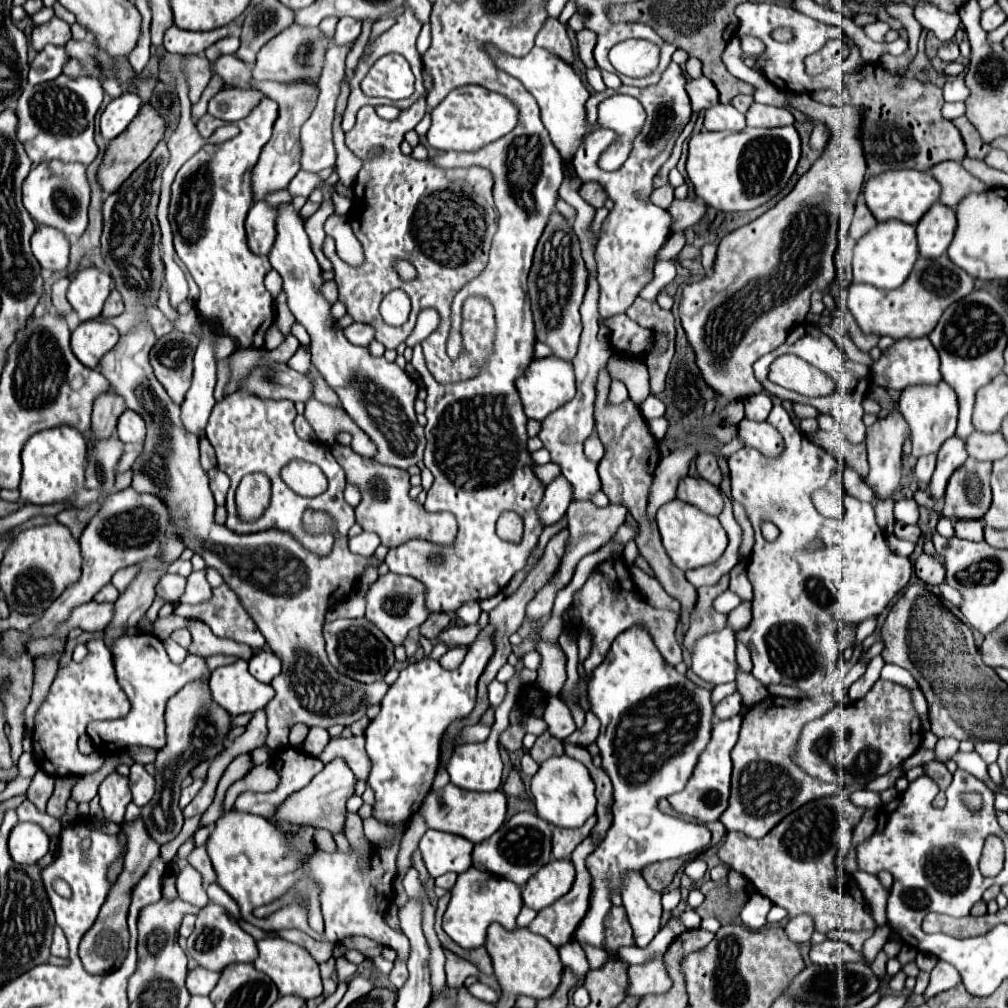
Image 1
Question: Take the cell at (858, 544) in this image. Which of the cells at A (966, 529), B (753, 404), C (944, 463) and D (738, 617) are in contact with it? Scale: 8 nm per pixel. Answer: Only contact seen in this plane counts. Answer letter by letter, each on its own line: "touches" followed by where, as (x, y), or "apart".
A: apart
B: touches (769, 412)
C: apart
D: touches (751, 617)

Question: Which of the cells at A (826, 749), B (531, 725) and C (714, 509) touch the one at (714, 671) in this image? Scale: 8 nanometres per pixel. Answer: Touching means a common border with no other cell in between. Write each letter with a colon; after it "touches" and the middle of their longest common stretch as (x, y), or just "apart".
A: apart
B: apart
C: apart

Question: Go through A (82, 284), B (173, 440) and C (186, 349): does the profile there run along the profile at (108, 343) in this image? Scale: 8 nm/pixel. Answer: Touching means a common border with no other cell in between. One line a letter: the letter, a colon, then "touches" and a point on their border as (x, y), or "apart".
A: touches (88, 320)
B: touches (108, 351)
C: apart

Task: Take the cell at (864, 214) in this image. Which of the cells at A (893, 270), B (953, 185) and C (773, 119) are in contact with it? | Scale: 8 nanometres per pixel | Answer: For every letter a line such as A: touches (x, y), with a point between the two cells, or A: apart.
A: touches (867, 232)
B: apart
C: apart

